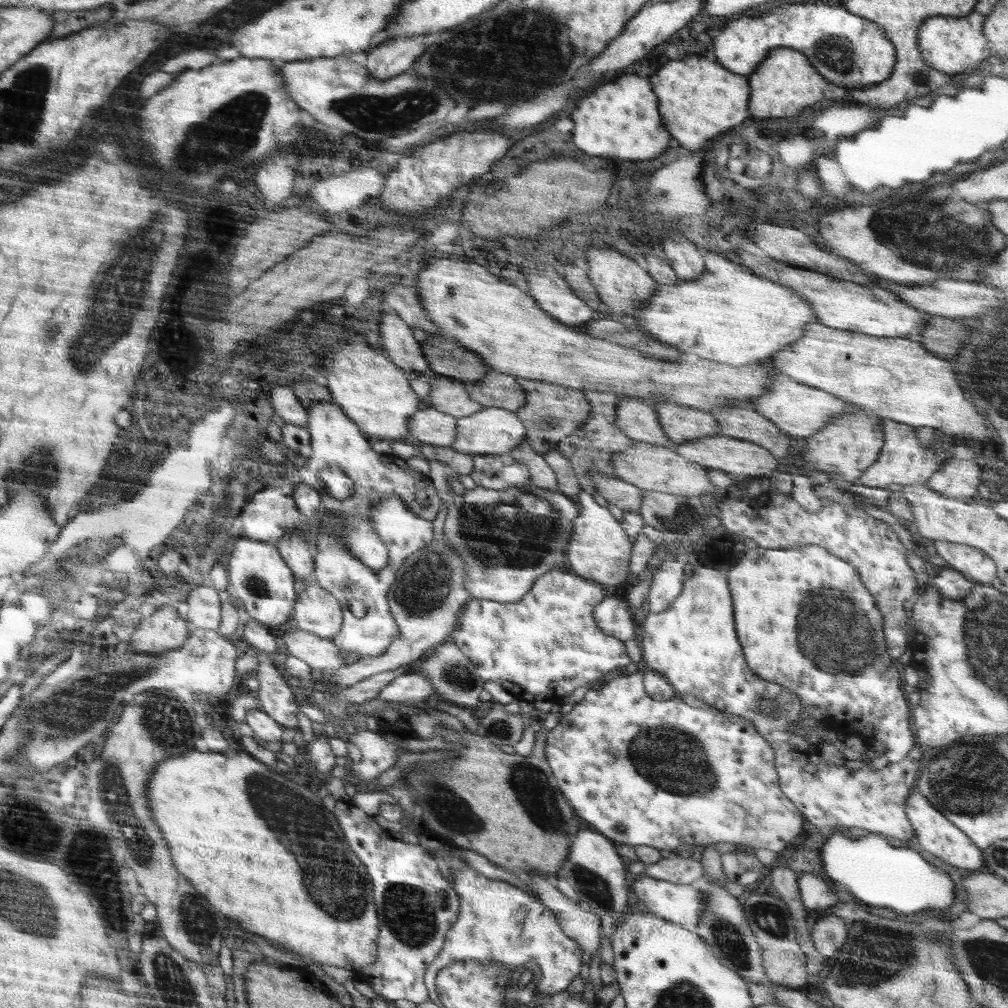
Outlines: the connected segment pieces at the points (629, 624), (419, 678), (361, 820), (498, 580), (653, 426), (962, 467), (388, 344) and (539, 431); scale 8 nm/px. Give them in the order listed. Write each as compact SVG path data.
M614 596L604 598L594 608L592 617L604 634L623 641L634 639L638 632L631 605Z
M414 671L404 674L399 678L390 681L381 691L378 691L380 698L388 702L406 702L406 700L423 700L434 694L434 688L430 680Z
M352 800L336 802L332 811L338 818L340 826L346 826L346 828L342 828L342 832L346 834L350 848L368 868L372 888L374 888L372 894L374 900L376 900L376 912L380 924L378 937L376 937L376 944L378 944L376 961L362 967L362 970L358 973L352 970L354 979L367 982L378 996L386 999L387 1002L408 1000L416 1005L425 1003L429 1000L429 994L423 976L430 963L442 950L445 934L458 918L460 897L454 889L451 889L450 883L438 869L438 863L424 847L400 841L389 830L382 829L374 816L364 814Z
M476 486L474 489L468 489L462 496L454 496L453 502L448 507L448 514L444 520L443 538L447 543L447 546L460 558L460 561L464 566L464 589L468 592L468 595L473 599L485 599L500 603L518 602L521 600L530 590L532 584L536 579L548 571L552 571L554 568L559 569L563 565L563 561L566 560L565 552L567 549L567 543L572 535L572 519L576 518L580 513L576 506L575 498L571 498L568 495L560 493L558 490L537 489L534 486L528 486L523 488L516 488L516 486L510 486L506 490L492 490L480 486Z
M628 396L620 397L614 422L624 434L635 441L668 447L673 451L678 446L662 430L656 408L649 401Z
M950 458L925 482L938 494L950 498L977 497L978 484L982 481L982 470L974 460Z
M384 306L384 310L380 311L379 332L385 353L391 362L408 374L420 372L421 375L426 375L430 367L411 329L394 309L388 310Z
M519 377L517 381L526 395L526 404L515 413L526 427L525 441L540 455L555 449L559 440L574 434L590 415L590 401L581 390Z

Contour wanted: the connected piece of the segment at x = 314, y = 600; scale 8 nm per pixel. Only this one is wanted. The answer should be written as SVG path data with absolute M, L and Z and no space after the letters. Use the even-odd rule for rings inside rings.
M314 582L297 594L292 620L298 629L332 639L340 632L344 615L340 603Z

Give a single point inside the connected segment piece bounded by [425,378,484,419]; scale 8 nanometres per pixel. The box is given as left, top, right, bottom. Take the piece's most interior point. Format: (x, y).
(452, 398)

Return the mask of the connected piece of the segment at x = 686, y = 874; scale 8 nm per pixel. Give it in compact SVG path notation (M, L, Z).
M674 854L671 858L662 858L654 864L647 865L644 875L656 880L687 885L694 881L702 883L705 872L700 860L693 857L682 858Z

